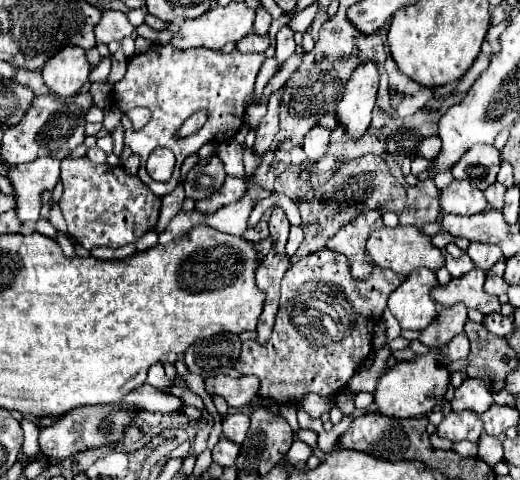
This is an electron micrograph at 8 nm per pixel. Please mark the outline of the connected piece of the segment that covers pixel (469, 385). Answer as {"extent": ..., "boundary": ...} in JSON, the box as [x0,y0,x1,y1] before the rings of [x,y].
{"extent":[451,378,493,414],"boundary":[[[467,378],[455,390],[455,398],[451,400],[451,408],[457,412],[475,410],[477,414],[483,414],[491,404],[493,404],[493,394],[487,390],[485,382],[477,378]]]}

